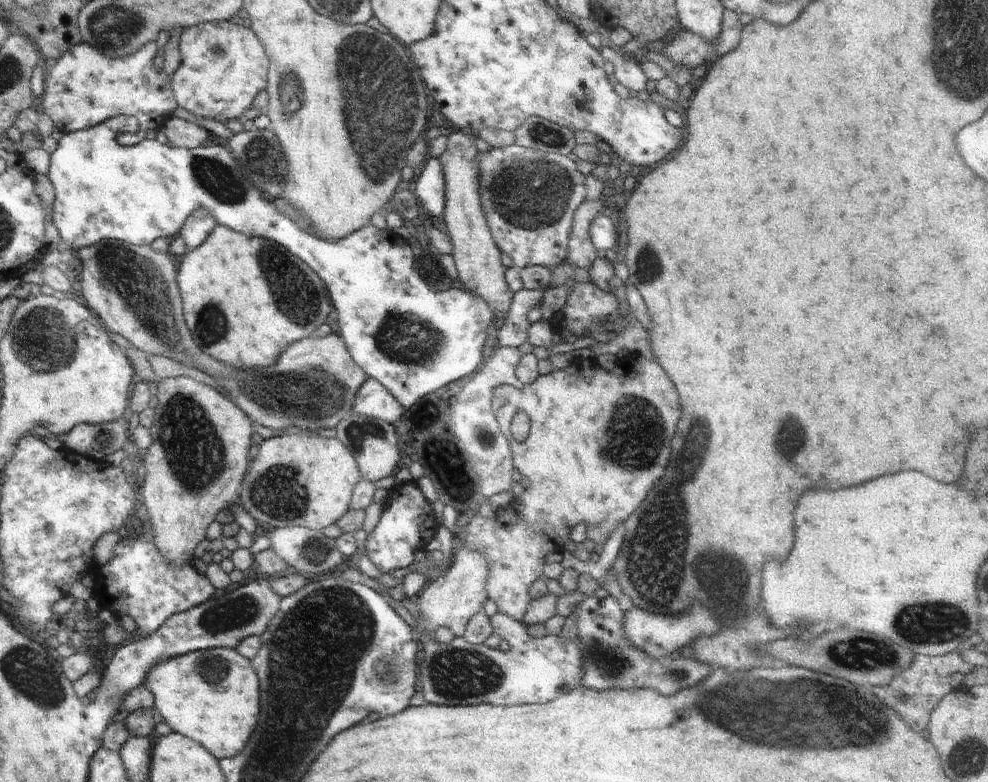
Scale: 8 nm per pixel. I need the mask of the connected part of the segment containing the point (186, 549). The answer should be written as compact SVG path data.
M185 376L159 379L158 405L151 425L152 444L147 448L144 466L142 498L150 515L150 528L154 531L158 550L171 563L185 563L197 556L198 544L207 538L206 529L216 514L239 500L241 482L248 470L248 454L252 442L250 418L240 412L230 400L206 383Z

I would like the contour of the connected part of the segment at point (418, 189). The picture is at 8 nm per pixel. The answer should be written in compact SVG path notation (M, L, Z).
M429 157L425 162L416 186L412 191L418 204L431 218L431 215L442 216L445 207L445 176L438 157Z

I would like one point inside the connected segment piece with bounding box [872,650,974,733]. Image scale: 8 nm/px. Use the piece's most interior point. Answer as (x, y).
(914, 692)

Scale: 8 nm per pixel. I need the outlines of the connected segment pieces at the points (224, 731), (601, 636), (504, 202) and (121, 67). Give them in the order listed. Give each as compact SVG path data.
M216 647L208 650L199 650L187 652L178 656L173 656L170 659L161 660L156 667L148 674L148 679L145 680L144 686L153 694L154 708L162 715L163 720L172 728L174 732L182 733L185 737L192 738L199 742L214 756L214 758L228 758L228 756L234 756L236 752L240 752L246 744L246 740L250 738L250 733L256 726L259 710L260 710L260 685L258 673L252 668L251 660L248 660L245 656L242 656L236 649L226 647Z
M596 595L577 603L573 612L577 618L578 638L583 650L582 686L594 690L633 688L658 690L664 696L672 696L676 692L694 686L702 678L710 674L708 666L688 658L664 657L652 658L641 650L635 649L624 636L622 625L625 612L620 607L616 597L608 595L605 598Z
M514 142L488 152L480 151L477 160L481 209L501 252L506 252L518 269L532 265L553 269L562 265L567 259L573 214L586 199L585 175L577 169L575 159L558 152L535 151Z
M154 40L127 57L113 59L82 41L47 65L39 111L48 114L55 128L63 133L81 131L120 114L132 116L138 120L136 135L119 136L117 141L125 146L138 144L148 130L162 129L165 120L179 107L170 77L164 69L154 69L153 60L157 52Z

